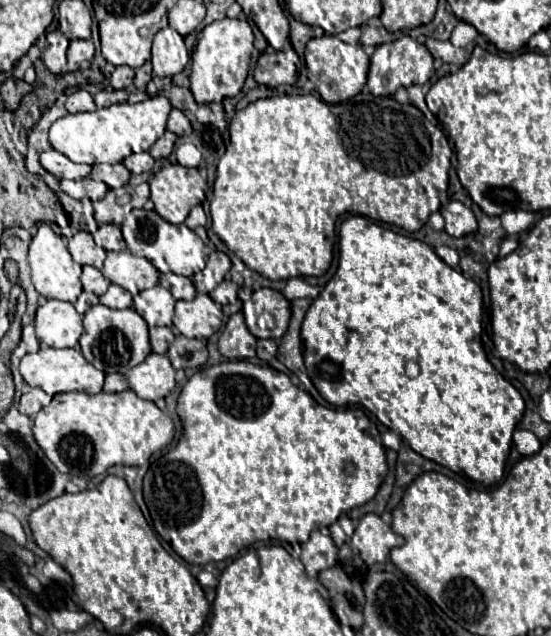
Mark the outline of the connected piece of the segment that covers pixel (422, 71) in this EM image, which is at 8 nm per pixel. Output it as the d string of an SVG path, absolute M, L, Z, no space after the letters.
M403 35L401 39L395 39L391 43L379 45L375 53L371 55L371 67L367 75L367 87L371 95L393 95L399 87L409 85L423 85L431 79L435 73L433 69L433 57L425 45L411 39L409 35Z

